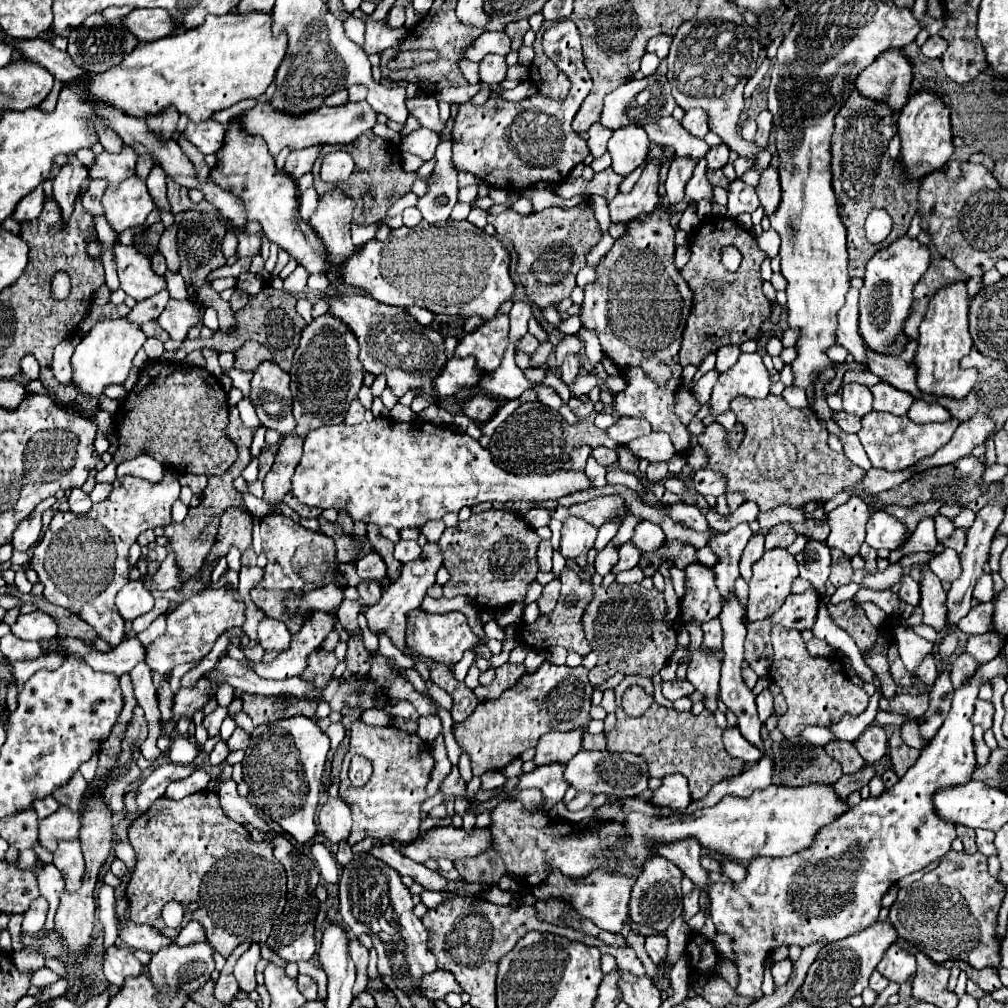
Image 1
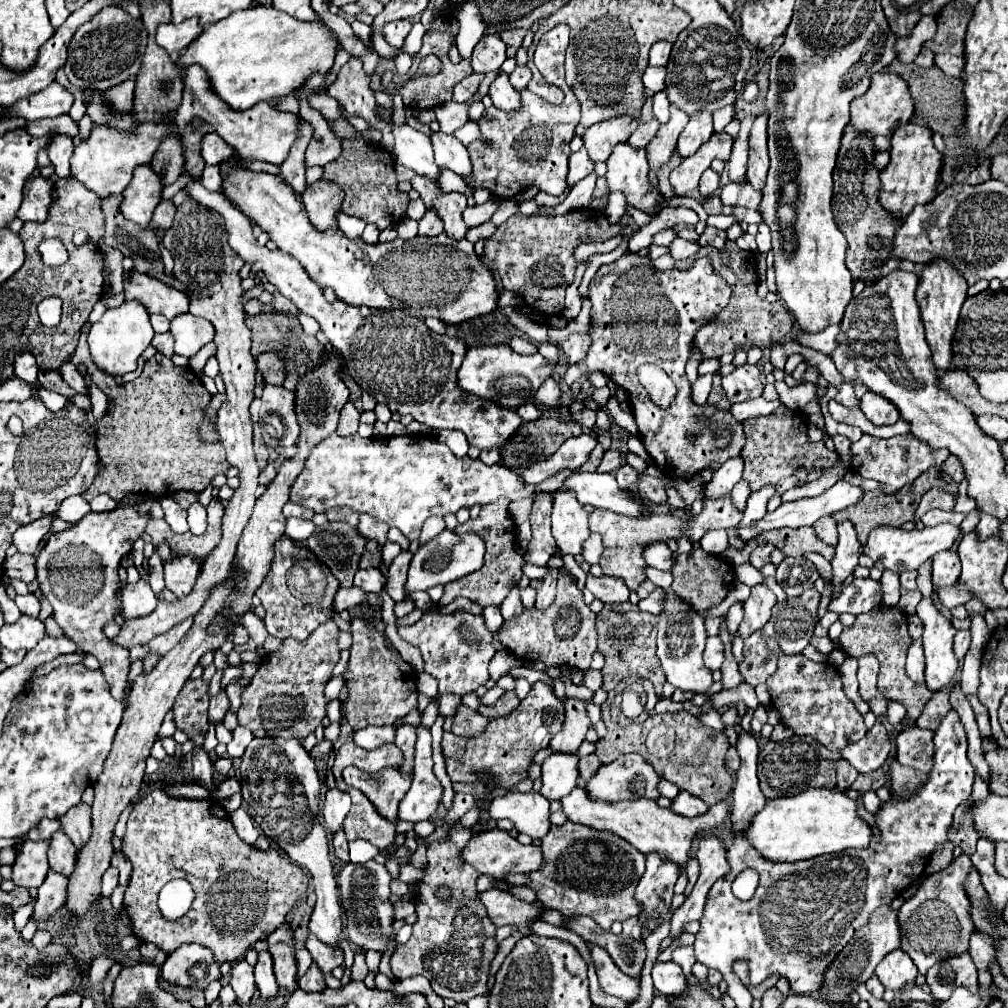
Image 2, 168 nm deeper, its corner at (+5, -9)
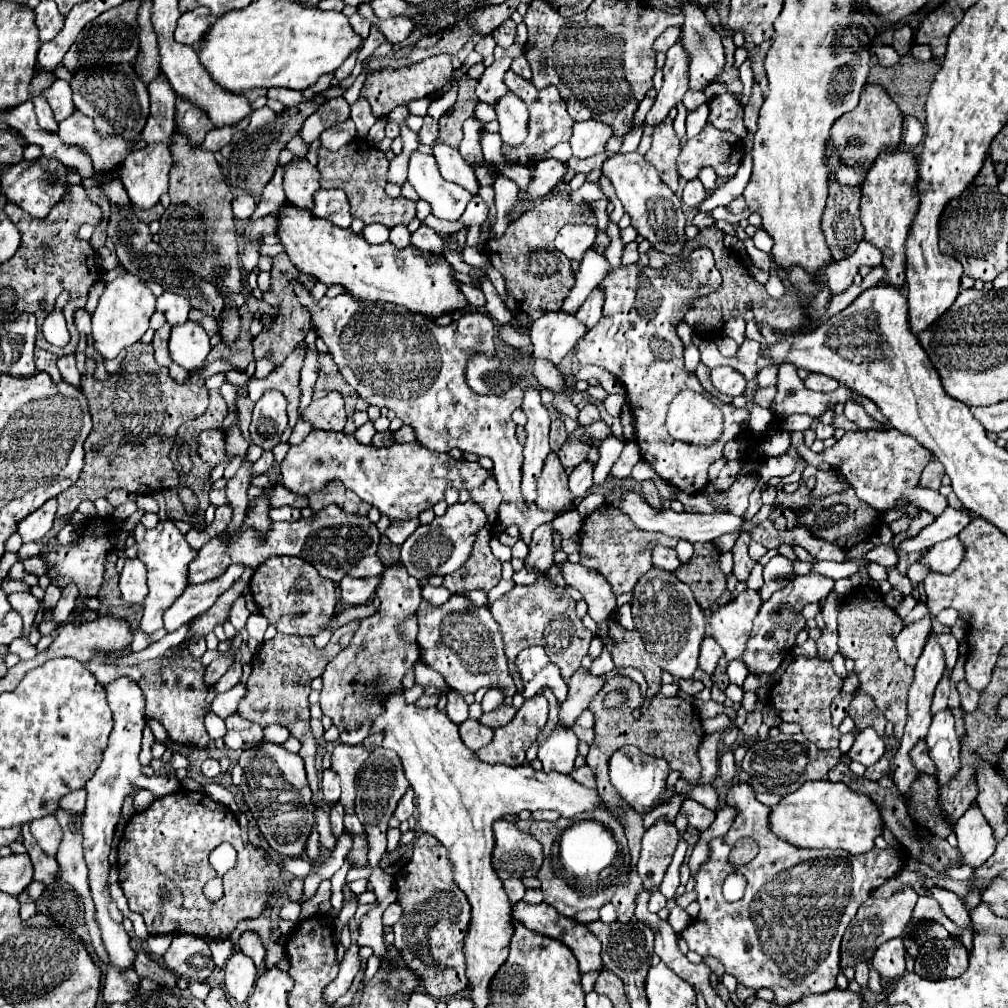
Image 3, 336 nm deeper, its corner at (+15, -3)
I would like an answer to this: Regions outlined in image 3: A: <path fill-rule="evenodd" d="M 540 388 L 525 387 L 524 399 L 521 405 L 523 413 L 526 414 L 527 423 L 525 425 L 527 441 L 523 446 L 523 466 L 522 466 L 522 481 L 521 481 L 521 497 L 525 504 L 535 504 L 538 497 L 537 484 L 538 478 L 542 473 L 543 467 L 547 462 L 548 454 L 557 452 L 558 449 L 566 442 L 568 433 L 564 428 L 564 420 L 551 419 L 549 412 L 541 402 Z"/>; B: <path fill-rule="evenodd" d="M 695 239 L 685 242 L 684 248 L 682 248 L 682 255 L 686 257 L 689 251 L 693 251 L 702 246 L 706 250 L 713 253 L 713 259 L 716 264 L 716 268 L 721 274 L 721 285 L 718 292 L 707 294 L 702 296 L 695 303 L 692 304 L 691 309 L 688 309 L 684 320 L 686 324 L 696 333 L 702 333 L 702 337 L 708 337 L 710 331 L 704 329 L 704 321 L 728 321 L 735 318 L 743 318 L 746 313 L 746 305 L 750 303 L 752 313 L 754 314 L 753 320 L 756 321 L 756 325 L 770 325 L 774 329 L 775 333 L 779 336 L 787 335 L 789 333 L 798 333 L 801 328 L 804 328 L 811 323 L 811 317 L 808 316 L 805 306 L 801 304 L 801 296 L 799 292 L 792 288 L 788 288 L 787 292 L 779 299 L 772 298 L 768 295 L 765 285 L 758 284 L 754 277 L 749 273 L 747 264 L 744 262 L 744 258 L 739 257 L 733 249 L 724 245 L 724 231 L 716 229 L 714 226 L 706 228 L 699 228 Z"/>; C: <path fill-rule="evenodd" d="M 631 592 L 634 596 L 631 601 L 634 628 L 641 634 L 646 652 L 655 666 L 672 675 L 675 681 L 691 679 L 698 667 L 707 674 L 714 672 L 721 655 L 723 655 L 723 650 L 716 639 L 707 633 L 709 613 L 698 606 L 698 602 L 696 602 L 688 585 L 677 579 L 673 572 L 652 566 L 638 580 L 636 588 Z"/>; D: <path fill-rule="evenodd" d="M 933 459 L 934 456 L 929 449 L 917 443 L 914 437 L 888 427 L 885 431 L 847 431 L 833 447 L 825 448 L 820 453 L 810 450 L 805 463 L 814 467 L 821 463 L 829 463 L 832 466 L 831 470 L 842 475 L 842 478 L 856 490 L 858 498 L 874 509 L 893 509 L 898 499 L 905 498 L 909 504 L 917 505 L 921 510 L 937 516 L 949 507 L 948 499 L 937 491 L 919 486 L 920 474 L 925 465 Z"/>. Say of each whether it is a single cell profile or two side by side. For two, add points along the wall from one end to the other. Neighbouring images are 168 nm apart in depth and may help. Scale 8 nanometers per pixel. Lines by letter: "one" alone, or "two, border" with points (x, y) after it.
A: two, border (551, 419), (548, 432), (548, 443), (551, 451)
B: one
C: two, border (706, 632), (699, 644), (699, 666)
D: one

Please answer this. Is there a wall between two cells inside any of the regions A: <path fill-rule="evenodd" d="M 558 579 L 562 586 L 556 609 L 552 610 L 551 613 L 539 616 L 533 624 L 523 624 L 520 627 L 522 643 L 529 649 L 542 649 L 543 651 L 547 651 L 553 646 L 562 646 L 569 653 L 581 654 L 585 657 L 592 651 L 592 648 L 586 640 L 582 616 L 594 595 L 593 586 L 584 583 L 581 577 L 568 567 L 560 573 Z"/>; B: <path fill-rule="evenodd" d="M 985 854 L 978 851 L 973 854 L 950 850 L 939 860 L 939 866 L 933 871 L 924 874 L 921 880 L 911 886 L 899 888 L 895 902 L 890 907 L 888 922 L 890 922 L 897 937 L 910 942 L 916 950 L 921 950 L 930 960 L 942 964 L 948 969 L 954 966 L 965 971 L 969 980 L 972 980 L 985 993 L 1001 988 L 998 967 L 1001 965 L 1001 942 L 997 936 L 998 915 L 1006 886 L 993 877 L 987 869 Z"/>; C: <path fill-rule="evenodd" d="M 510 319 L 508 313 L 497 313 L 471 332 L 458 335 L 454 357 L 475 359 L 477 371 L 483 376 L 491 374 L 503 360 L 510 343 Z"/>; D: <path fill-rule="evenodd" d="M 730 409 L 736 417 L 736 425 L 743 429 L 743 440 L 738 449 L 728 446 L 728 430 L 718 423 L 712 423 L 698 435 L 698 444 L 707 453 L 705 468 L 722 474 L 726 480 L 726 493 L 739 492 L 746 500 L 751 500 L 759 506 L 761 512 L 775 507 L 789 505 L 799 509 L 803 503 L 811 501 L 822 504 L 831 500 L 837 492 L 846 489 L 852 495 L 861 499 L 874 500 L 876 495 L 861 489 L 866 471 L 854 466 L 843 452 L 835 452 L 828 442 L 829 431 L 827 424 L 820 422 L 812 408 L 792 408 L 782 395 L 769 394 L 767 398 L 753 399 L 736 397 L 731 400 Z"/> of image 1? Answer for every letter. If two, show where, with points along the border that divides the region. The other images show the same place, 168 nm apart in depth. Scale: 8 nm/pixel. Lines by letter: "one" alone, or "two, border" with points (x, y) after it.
A: one
B: two, border (941, 963), (947, 959), (959, 959), (976, 969), (988, 966), (997, 968)
C: one
D: one

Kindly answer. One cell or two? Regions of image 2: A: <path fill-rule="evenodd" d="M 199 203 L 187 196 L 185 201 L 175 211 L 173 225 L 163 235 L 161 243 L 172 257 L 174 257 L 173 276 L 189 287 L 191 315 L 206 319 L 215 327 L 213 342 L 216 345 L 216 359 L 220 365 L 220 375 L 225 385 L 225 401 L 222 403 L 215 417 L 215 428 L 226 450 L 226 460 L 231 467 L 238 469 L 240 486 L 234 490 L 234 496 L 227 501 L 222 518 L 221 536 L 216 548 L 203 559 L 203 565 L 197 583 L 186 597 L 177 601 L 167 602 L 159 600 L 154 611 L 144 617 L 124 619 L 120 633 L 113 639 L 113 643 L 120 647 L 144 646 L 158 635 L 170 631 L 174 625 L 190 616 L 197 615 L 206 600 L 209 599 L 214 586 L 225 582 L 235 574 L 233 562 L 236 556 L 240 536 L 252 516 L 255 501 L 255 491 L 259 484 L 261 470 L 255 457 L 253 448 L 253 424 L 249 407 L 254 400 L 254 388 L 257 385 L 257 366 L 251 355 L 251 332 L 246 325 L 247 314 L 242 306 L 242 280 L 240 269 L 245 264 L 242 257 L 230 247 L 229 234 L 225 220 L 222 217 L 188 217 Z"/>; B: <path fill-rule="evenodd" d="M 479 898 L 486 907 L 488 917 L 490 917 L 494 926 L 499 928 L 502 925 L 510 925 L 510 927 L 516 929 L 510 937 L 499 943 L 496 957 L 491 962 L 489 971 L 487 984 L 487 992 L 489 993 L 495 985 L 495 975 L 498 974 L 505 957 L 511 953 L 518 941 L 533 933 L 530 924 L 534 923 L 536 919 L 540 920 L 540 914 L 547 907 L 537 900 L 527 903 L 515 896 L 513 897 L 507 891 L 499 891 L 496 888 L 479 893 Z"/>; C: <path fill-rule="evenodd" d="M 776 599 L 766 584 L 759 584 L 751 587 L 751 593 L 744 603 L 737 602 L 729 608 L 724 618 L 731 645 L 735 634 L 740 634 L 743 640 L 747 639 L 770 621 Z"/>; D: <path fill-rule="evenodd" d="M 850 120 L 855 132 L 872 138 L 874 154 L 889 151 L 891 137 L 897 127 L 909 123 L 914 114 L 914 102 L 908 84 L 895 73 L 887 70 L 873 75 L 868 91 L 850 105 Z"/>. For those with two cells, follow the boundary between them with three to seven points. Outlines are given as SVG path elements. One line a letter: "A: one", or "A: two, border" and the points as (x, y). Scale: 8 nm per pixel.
A: one
B: one
C: two, border (743, 603), (742, 617), (737, 633)
D: one

